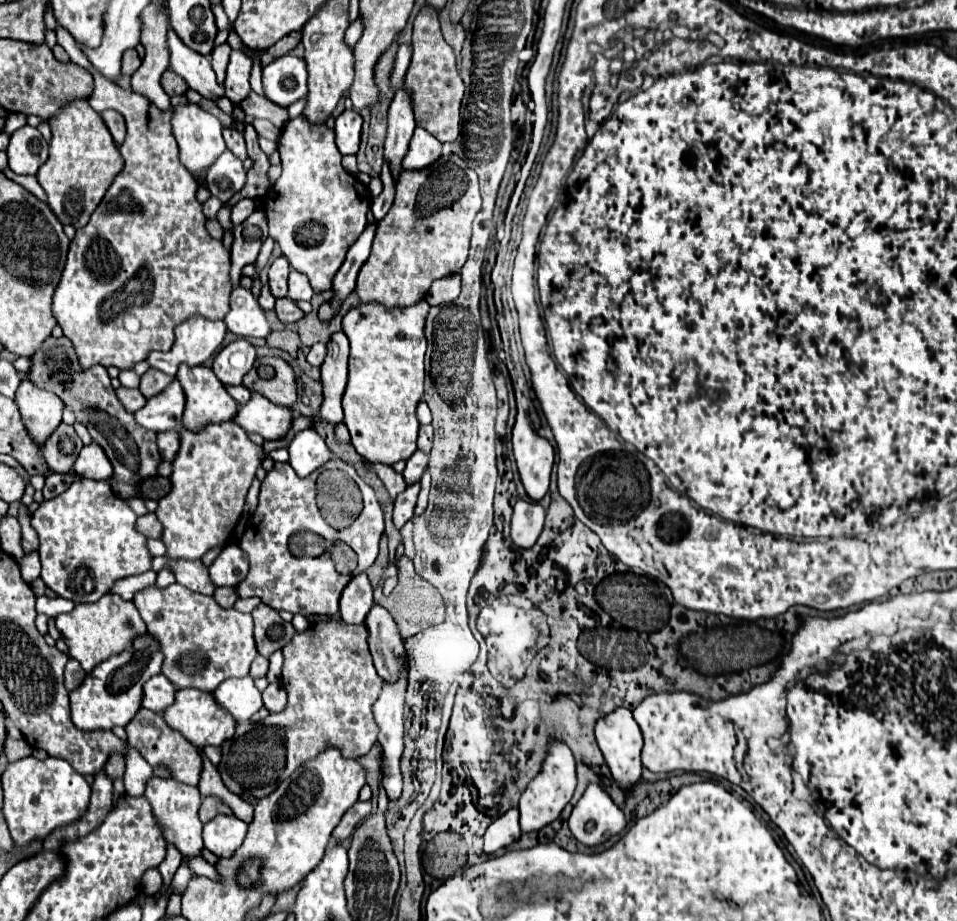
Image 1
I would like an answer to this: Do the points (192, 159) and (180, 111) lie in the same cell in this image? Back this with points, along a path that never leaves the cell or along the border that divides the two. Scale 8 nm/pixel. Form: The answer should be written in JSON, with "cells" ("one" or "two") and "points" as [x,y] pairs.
{"cells":"one","points":[[191,135]]}

